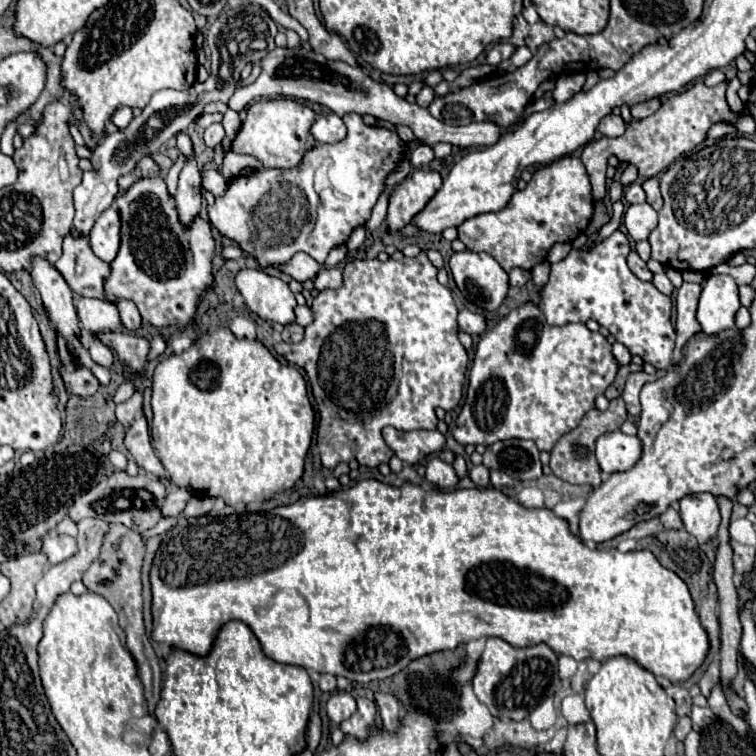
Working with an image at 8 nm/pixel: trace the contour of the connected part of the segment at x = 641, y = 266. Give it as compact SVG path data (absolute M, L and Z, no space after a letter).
M631 252L629 254L629 258L627 258L627 264L629 264L629 268L631 268L631 272L639 278L639 280L645 280L645 282L651 282L651 278L653 278L653 274L647 270L647 266L645 266L645 262L639 258L639 254L637 252Z

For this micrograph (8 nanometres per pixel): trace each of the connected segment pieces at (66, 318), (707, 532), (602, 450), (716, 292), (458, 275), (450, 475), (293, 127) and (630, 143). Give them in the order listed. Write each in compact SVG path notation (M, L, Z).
M43 256L31 258L29 274L33 278L35 288L41 294L53 330L67 340L67 348L73 354L73 350L81 348L81 342L77 310L73 306L73 292L69 284L63 280L61 272L49 260L43 260Z
M707 492L685 496L681 502L681 520L685 530L697 538L699 544L709 542L717 534L717 526L721 522L717 498Z
M621 430L603 434L597 440L597 462L603 472L615 474L633 468L643 452L643 444L637 436L627 436Z
M707 276L697 308L697 322L701 324L701 332L717 334L721 330L735 328L735 312L739 306L737 284L731 276Z
M455 252L449 260L461 294L481 310L495 312L509 292L509 276L487 252Z
M431 458L427 462L427 476L425 476L429 482L437 484L439 488L455 488L457 482L459 482L459 476L455 474L453 466L439 460L439 458Z
M293 98L257 100L251 104L247 120L237 132L231 150L257 158L263 168L297 168L305 152L315 146L315 138L311 136L311 124L315 122L315 116L317 112L313 108Z
M699 84L695 88L697 96L687 96L685 92L673 94L665 98L659 106L659 110L643 120L631 120L627 124L627 130L619 138L599 138L595 142L589 142L585 146L585 152L581 154L581 160L589 172L592 186L592 196L595 202L606 195L606 170L610 156L617 156L619 162L633 164L639 170L641 178L651 178L663 172L677 156L690 152L697 146L701 146L707 140L707 132L717 122L735 122L739 118L737 112L733 112L727 104L725 96L717 96L717 88L707 88Z

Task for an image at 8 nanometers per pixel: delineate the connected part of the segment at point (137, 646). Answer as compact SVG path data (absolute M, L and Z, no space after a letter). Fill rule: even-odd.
M111 524L111 530L103 540L103 548L101 548L99 558L83 574L83 584L87 586L89 592L103 596L113 606L113 610L117 612L119 626L123 628L123 632L127 636L127 648L137 662L139 678L145 686L145 698L147 698L149 710L153 714L155 704L159 702L161 668L159 668L159 660L151 648L151 642L147 638L145 622L143 622L143 596L141 596L141 592L143 592L143 584L141 584L143 556L145 556L145 544L141 540L141 536L123 524Z

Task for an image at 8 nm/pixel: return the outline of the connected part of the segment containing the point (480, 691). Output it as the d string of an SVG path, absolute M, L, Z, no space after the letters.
M501 638L487 640L473 676L473 692L479 702L483 702L495 718L511 720L527 718L541 698L555 694L557 686L557 654L547 644L515 648Z

